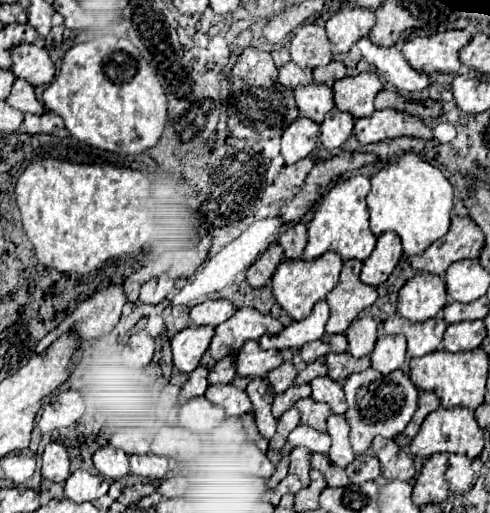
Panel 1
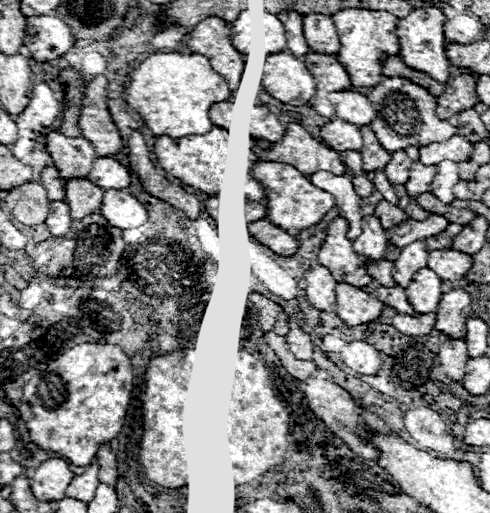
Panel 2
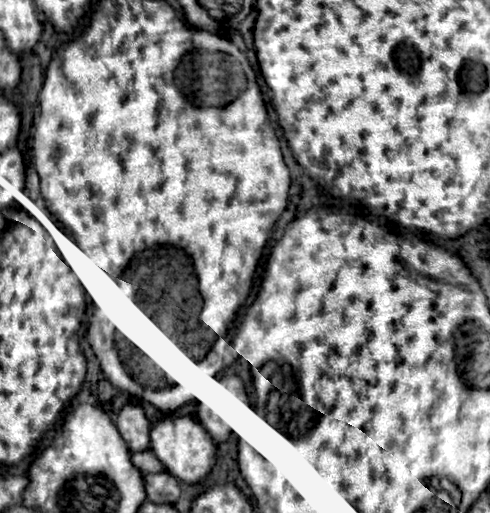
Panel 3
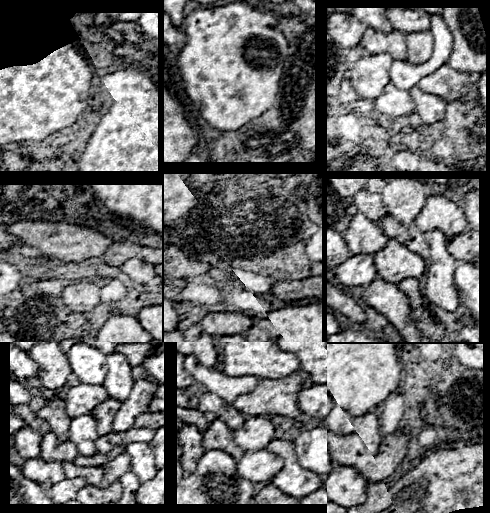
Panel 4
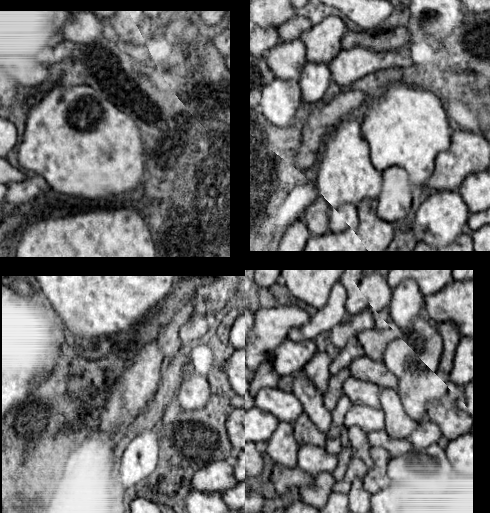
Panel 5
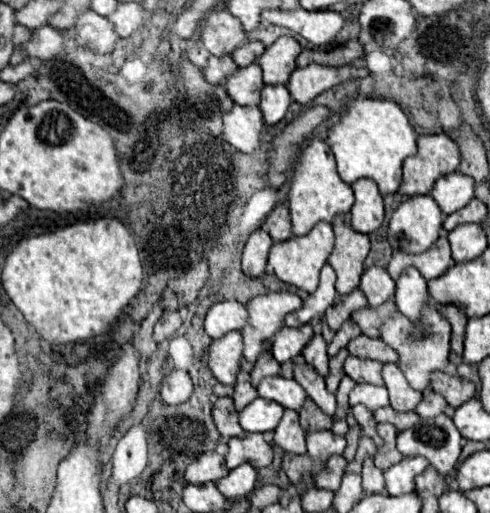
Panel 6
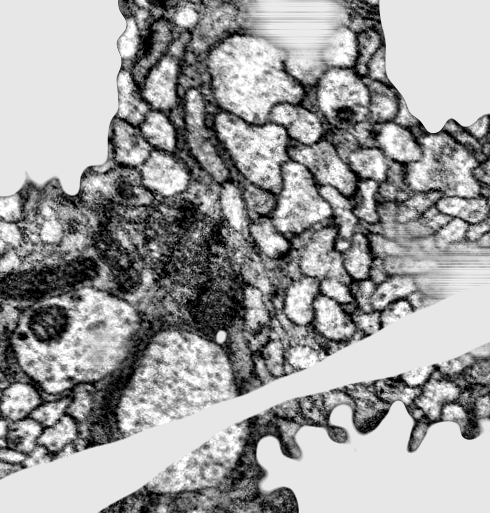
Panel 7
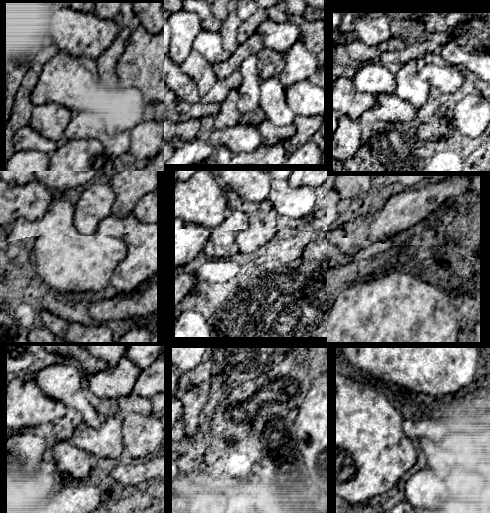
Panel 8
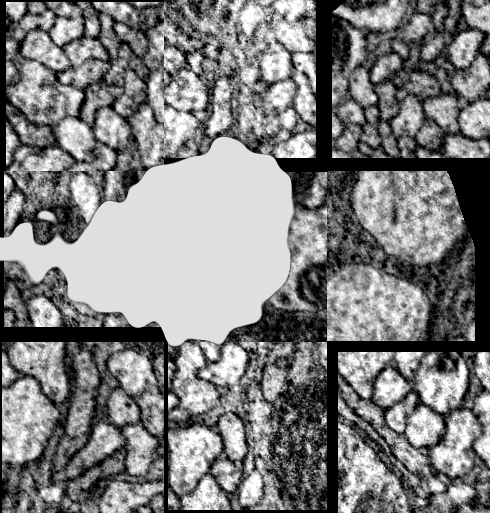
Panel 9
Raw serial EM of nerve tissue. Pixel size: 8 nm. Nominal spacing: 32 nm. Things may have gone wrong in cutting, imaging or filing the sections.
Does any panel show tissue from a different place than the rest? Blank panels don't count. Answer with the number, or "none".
3

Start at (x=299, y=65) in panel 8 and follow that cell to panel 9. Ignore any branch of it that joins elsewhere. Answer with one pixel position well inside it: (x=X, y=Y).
(x=442, y=108)

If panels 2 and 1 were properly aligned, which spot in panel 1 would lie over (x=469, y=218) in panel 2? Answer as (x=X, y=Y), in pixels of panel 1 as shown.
(x=272, y=461)

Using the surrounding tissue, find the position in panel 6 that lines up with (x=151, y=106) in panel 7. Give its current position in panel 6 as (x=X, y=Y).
(x=289, y=85)

